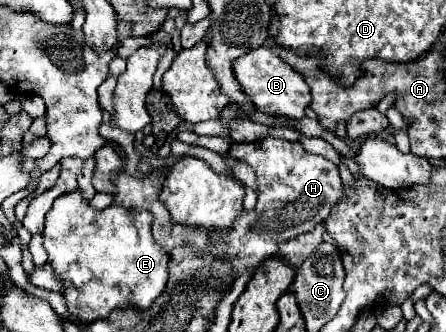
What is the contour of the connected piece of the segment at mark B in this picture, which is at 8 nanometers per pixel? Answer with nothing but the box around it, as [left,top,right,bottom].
[233,46,311,118]

